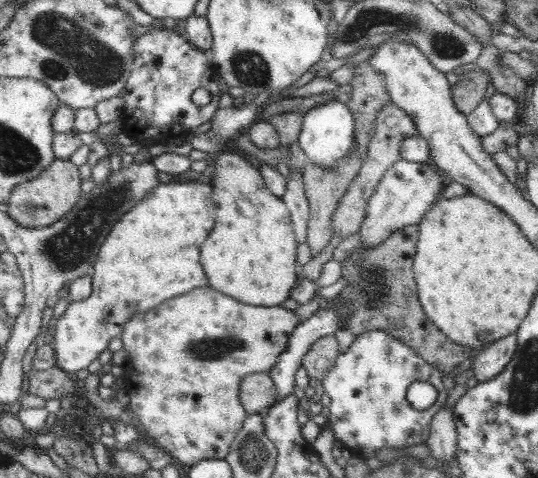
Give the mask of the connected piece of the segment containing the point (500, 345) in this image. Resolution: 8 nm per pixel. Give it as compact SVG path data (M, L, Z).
M507 335L490 343L473 357L473 373L479 382L494 378L513 359L517 351L517 335Z

